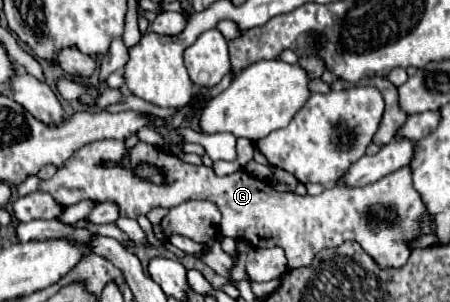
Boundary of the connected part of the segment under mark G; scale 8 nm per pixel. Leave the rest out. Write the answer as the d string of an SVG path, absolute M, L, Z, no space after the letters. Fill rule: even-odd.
M95 141L85 147L81 147L65 165L57 167L57 173L51 179L39 179L37 175L29 175L21 185L17 185L19 195L29 195L33 191L47 191L59 201L61 205L73 205L83 199L93 199L97 203L103 201L115 201L121 209L121 215L135 219L139 213L149 213L153 207L175 207L191 199L209 199L215 201L221 209L221 235L233 237L235 241L245 241L249 247L265 247L265 245L281 245L287 257L287 269L299 269L309 267L313 263L313 257L325 247L339 247L343 241L357 241L381 269L401 269L411 253L411 243L415 239L421 239L421 223L425 217L429 217L429 211L425 209L425 201L421 201L421 195L417 189L413 189L413 175L409 167L401 167L399 171L363 185L363 187L351 187L351 185L333 185L327 187L321 195L297 195L291 191L277 191L273 189L273 183L269 179L257 179L249 175L247 171L235 171L231 175L219 177L213 173L211 167L205 165L191 165L181 161L177 155L157 149L147 143L137 143L135 147L127 147L125 141ZM153 165L165 173L165 181L161 185L149 181L147 177L141 177L137 173L139 167Z

